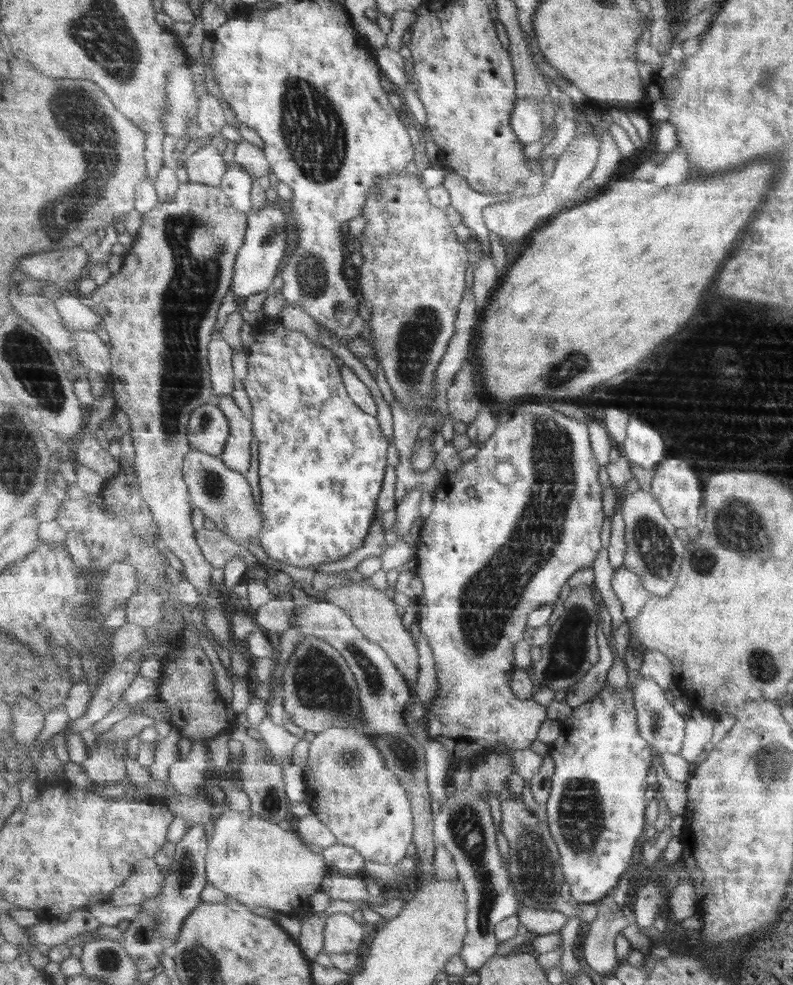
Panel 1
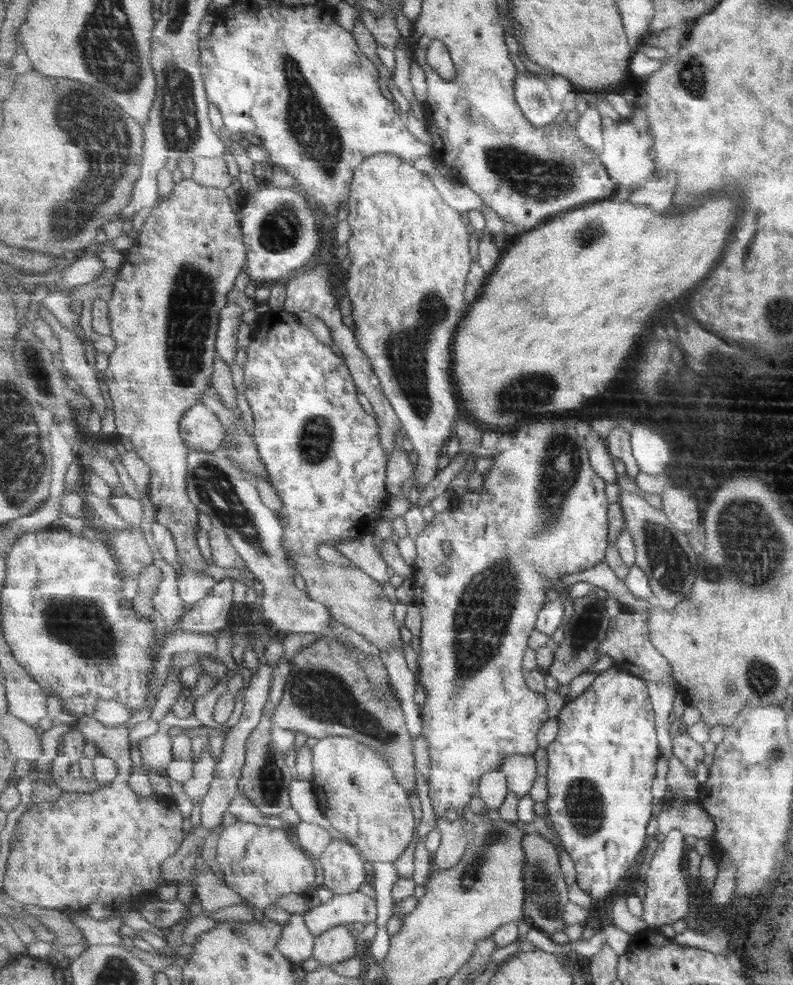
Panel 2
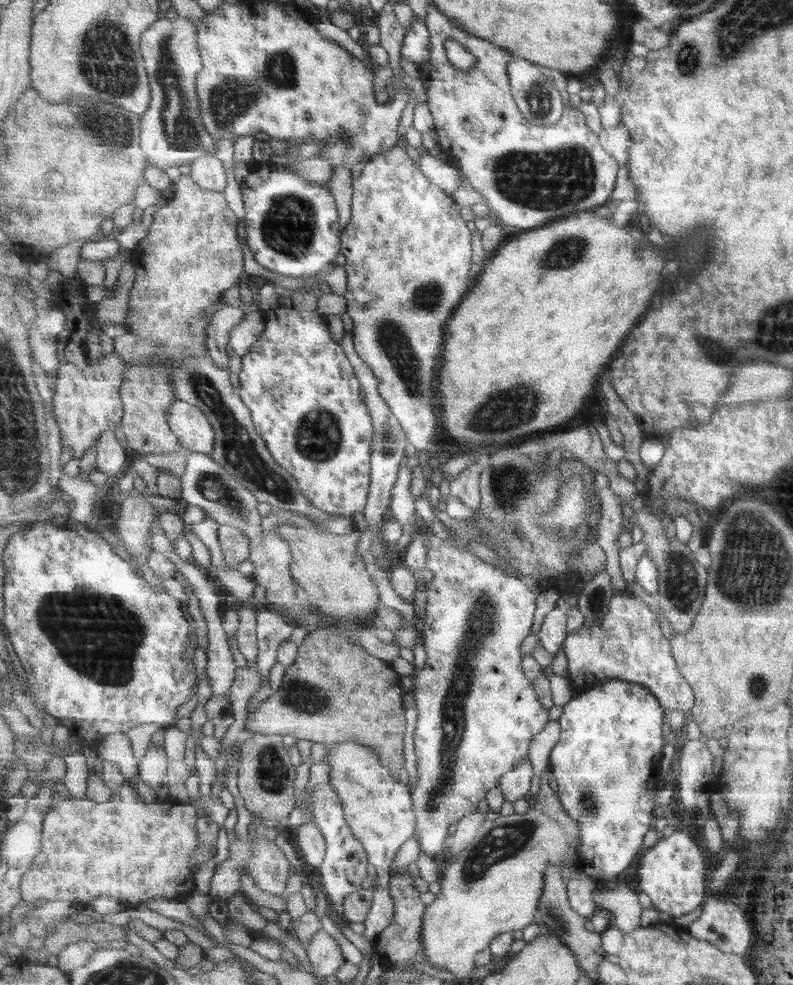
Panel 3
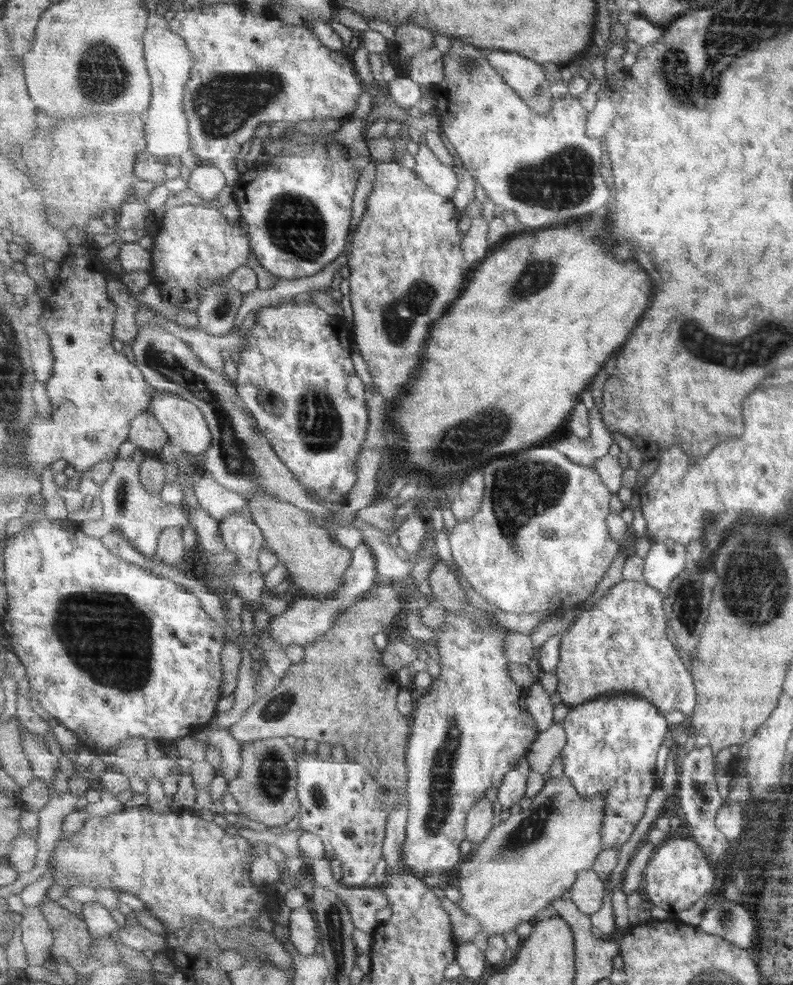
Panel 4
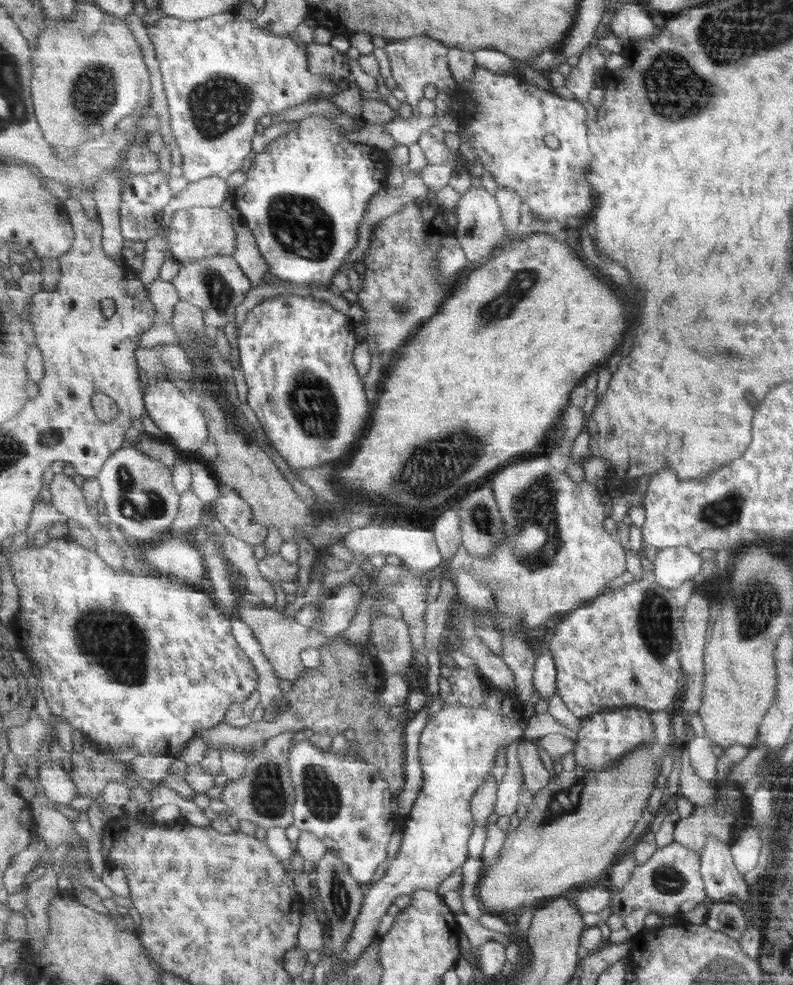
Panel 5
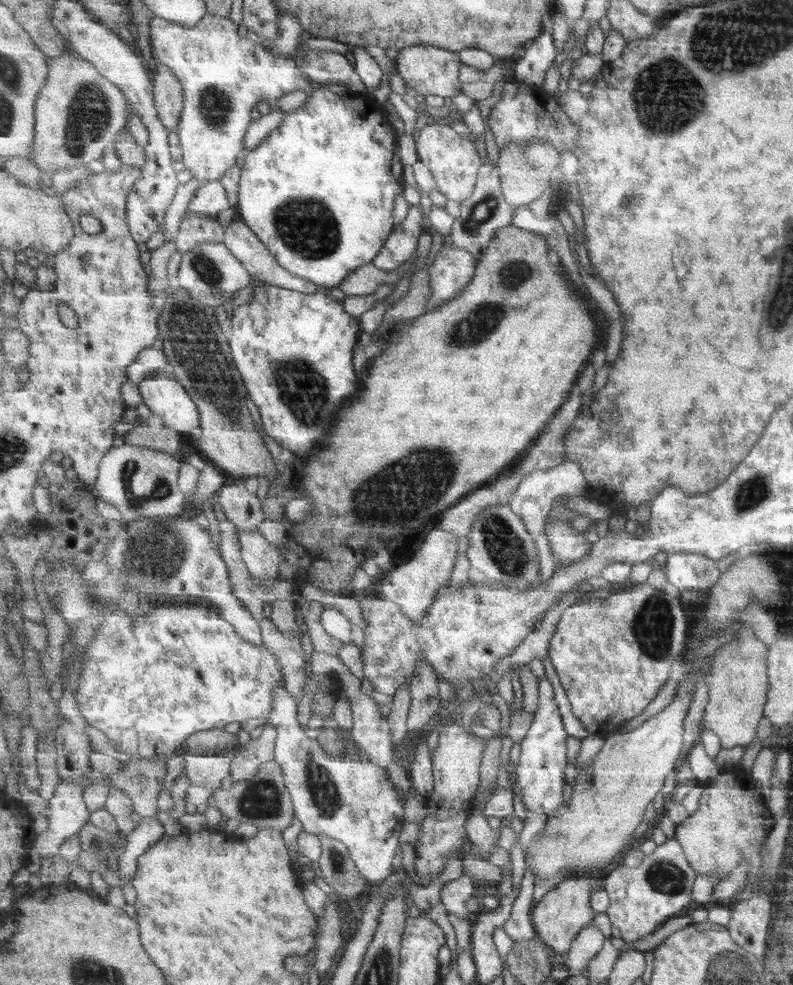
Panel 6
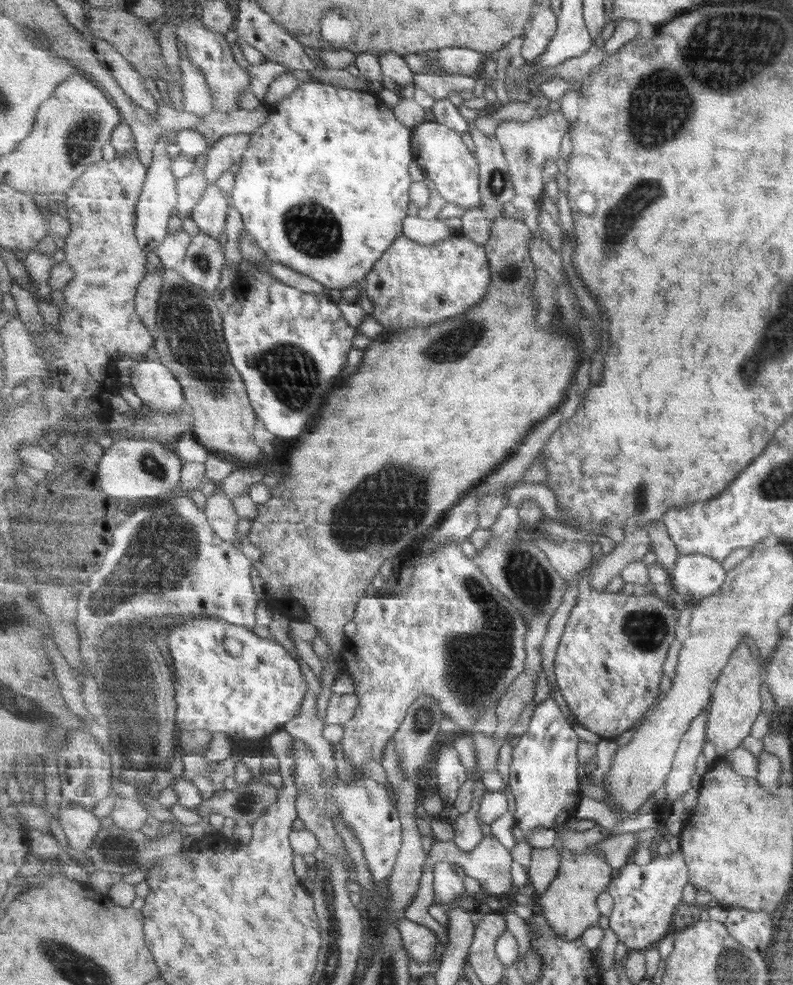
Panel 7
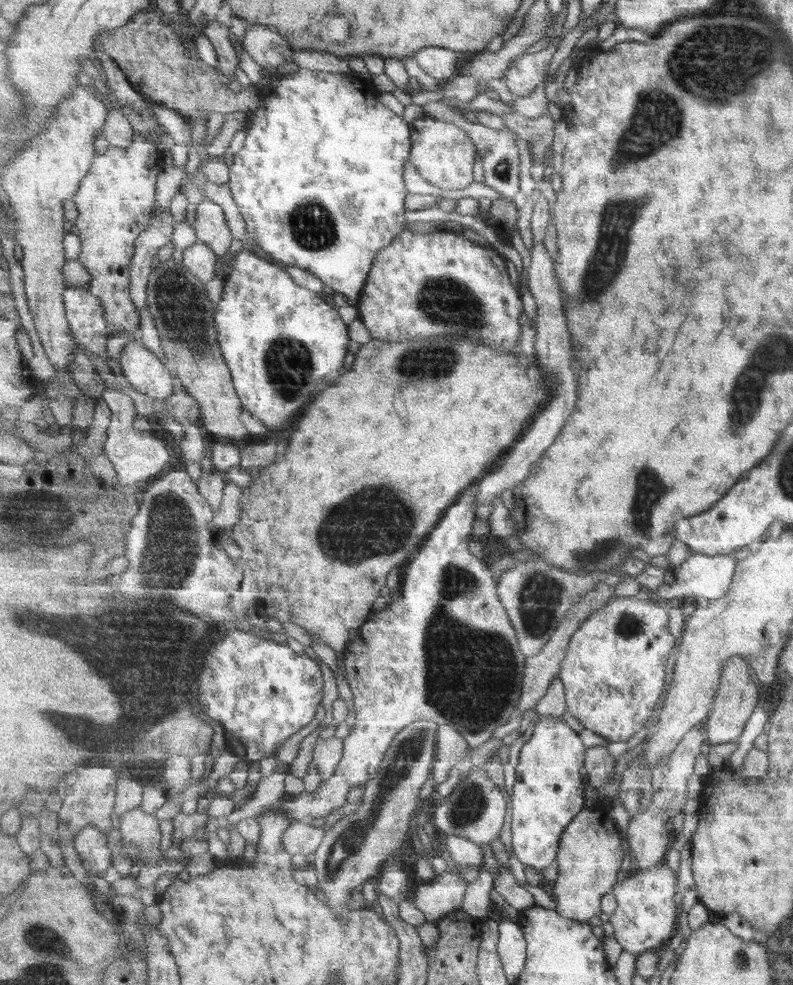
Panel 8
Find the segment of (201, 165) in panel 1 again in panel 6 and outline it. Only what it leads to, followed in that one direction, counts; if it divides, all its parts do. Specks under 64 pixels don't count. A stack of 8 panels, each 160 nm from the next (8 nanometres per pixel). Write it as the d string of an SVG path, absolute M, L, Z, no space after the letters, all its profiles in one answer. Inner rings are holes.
M220 180L207 181L202 185L192 200L189 213L212 216L217 218L219 212L231 207L230 198L227 196L226 187Z

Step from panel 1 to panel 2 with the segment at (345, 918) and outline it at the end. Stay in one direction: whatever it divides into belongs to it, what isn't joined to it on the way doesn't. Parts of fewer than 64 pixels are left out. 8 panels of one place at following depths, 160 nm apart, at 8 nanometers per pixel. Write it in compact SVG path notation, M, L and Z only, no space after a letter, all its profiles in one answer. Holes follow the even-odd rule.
M337 925L316 936L313 958L325 967L345 962L357 954L355 936L346 925Z

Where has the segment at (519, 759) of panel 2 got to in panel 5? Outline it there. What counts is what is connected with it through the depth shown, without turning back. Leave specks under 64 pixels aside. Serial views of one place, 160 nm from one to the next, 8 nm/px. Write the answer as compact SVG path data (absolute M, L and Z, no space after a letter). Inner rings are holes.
M518 739L509 744L506 749L506 767L501 784L498 785L498 802L496 814L498 816L513 816L521 802L523 790L523 772L519 761Z

